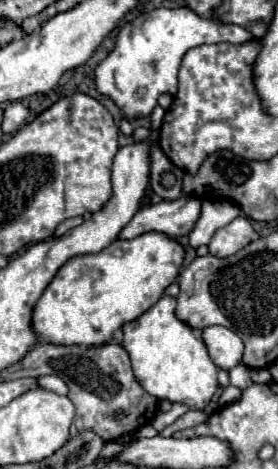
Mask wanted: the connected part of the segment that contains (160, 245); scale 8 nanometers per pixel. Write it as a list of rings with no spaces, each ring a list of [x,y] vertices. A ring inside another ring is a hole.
[[[147,232],[133,240],[115,240],[111,246],[107,246],[99,254],[87,254],[87,256],[75,256],[71,258],[53,278],[53,282],[47,286],[43,296],[39,298],[35,310],[33,310],[33,328],[39,340],[47,340],[53,344],[85,344],[85,346],[101,346],[109,342],[111,334],[121,328],[125,322],[133,322],[143,312],[147,312],[165,292],[169,284],[173,284],[179,276],[179,270],[185,260],[185,248],[173,240],[167,238],[167,234],[155,234]],[[121,250],[121,258],[113,260],[113,252]],[[91,272],[99,272],[99,278],[93,278]]]

